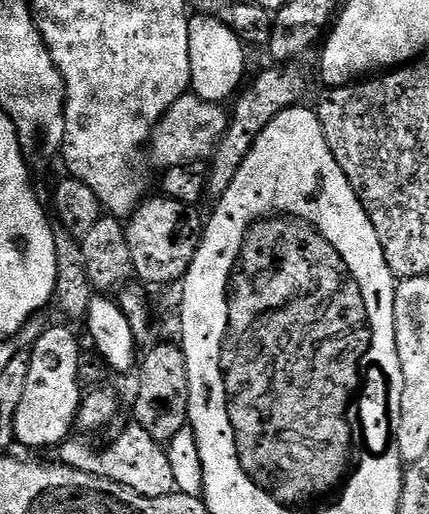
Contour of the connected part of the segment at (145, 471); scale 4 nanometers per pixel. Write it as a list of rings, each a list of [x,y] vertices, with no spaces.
[[[129,424],[105,450],[95,450],[90,443],[83,442],[88,440],[76,437],[80,436],[69,437],[58,447],[59,461],[63,465],[116,482],[135,494],[141,494],[143,498],[166,496],[176,490],[167,449],[156,442],[154,436],[146,432],[146,428]]]

